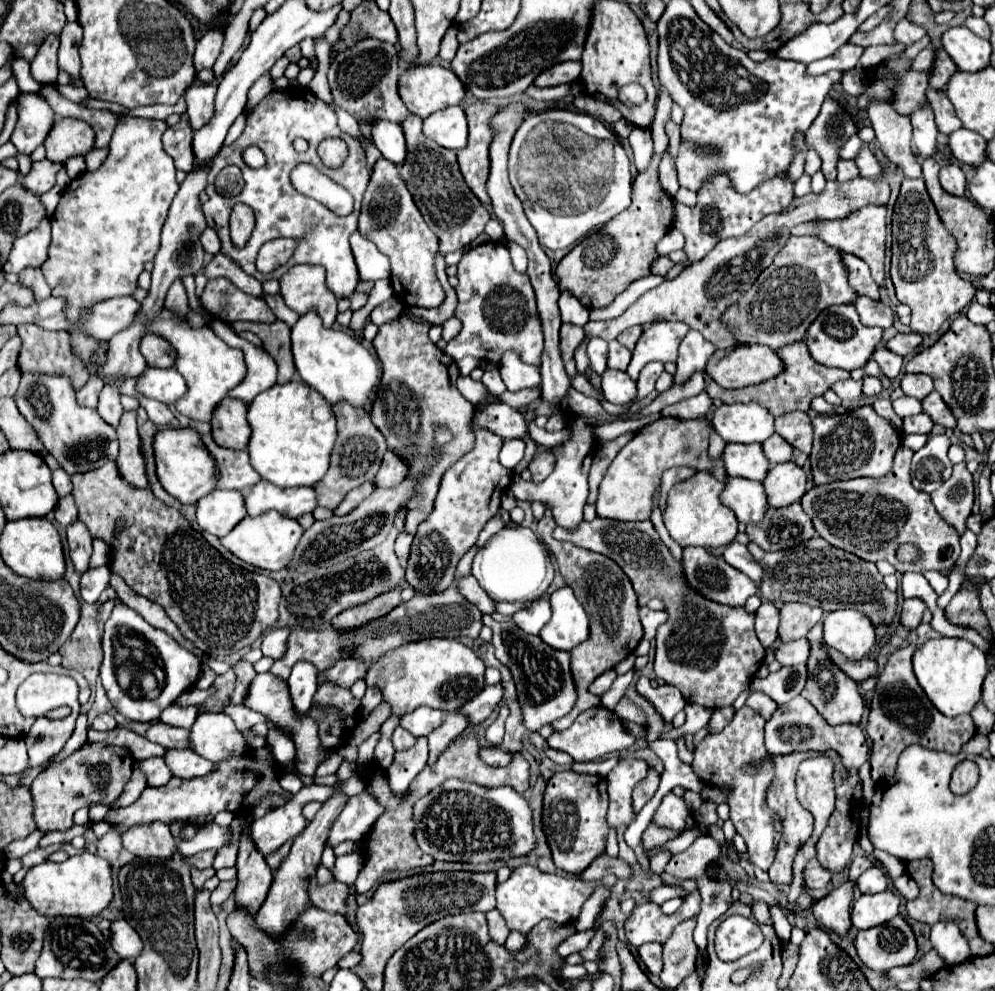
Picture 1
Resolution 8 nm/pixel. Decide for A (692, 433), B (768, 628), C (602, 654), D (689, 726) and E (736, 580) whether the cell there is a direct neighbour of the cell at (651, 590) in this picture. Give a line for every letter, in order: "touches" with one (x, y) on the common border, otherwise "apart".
A: touches (621, 520)
B: touches (756, 633)
C: touches (603, 555)
D: touches (700, 705)
E: touches (702, 593)

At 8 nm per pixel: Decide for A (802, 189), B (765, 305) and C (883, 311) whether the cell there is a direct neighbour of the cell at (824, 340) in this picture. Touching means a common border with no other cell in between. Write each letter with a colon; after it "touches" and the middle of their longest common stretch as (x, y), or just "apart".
A: apart
B: touches (819, 313)
C: touches (861, 320)

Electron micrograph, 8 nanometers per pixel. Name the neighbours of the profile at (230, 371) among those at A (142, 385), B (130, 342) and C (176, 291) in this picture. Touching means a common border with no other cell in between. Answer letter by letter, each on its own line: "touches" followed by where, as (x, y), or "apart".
A: touches (185, 383)
B: touches (144, 327)
C: touches (175, 312)

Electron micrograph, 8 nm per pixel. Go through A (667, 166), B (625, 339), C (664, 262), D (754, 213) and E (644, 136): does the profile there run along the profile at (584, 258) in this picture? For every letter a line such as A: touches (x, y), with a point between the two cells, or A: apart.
A: touches (659, 182)
B: apart
C: touches (651, 262)
D: touches (672, 212)
E: touches (647, 166)

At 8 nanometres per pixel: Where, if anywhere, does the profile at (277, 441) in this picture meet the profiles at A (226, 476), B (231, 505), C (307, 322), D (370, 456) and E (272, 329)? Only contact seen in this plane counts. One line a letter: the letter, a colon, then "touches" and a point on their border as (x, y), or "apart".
A: touches (251, 464)
B: apart
C: touches (314, 389)
D: touches (332, 444)
E: touches (287, 382)

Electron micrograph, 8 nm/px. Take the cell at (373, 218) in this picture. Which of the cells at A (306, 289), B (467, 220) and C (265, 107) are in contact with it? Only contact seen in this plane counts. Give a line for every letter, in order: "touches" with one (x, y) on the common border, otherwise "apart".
A: apart
B: touches (418, 208)
C: touches (362, 202)

